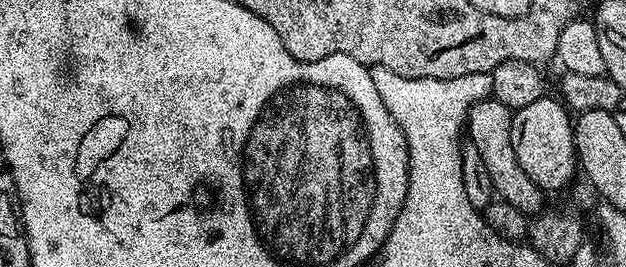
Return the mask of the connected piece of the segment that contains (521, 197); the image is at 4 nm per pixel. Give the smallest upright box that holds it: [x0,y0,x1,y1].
[466,99,545,215]

